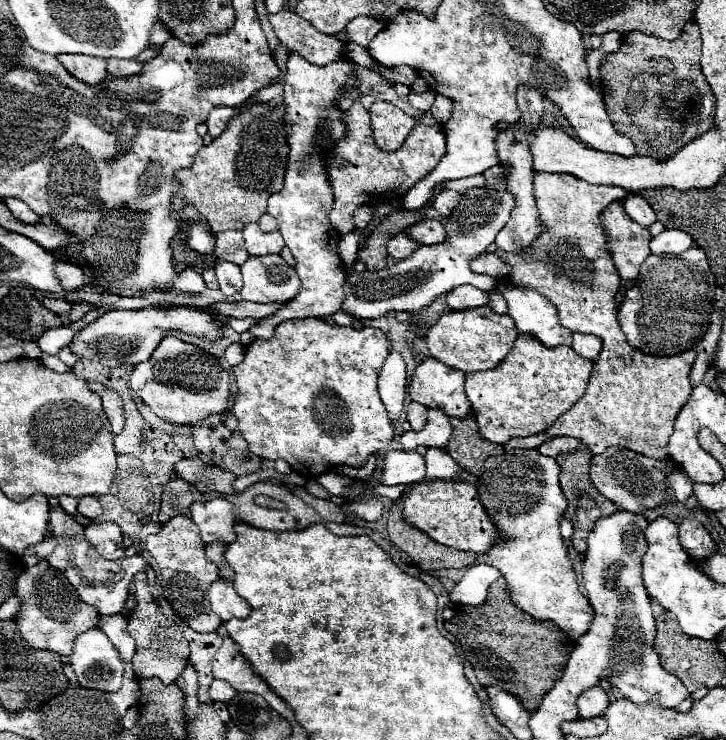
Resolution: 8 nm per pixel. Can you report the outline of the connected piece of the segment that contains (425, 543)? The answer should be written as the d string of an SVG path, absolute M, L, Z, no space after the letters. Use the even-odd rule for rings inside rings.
M401 497L397 501L393 501L393 505L389 509L387 531L389 531L389 539L401 551L405 551L421 571L431 573L431 571L439 571L439 569L447 569L447 567L471 567L471 565L475 565L477 553L449 549L449 547L433 541L429 535L425 535L417 527L405 523Z

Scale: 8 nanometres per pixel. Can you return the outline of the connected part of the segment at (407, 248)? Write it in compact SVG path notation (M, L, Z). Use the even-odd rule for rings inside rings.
M405 231L397 233L393 239L389 239L387 243L387 251L391 257L399 259L407 259L407 255L413 255L413 251L419 247L417 241L413 241L409 235L405 235Z

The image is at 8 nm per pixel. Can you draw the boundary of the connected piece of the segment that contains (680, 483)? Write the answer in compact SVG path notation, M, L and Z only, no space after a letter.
M673 471L669 473L669 483L671 483L671 489L677 497L677 501L685 501L689 495L693 495L693 481L689 479L689 475L685 471Z

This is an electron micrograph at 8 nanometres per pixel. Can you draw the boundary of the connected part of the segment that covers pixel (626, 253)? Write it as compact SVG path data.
M621 201L611 203L603 211L601 221L603 221L603 227L607 229L609 251L613 255L613 261L619 269L621 279L625 281L635 279L647 255L651 255L649 229L631 221Z

